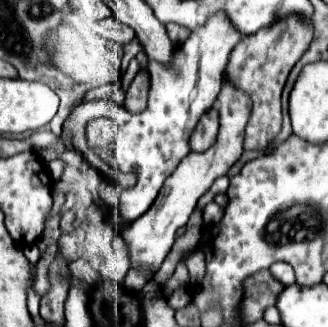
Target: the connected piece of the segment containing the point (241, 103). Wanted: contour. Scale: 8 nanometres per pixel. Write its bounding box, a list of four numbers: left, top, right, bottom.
[121,82,248,280]

